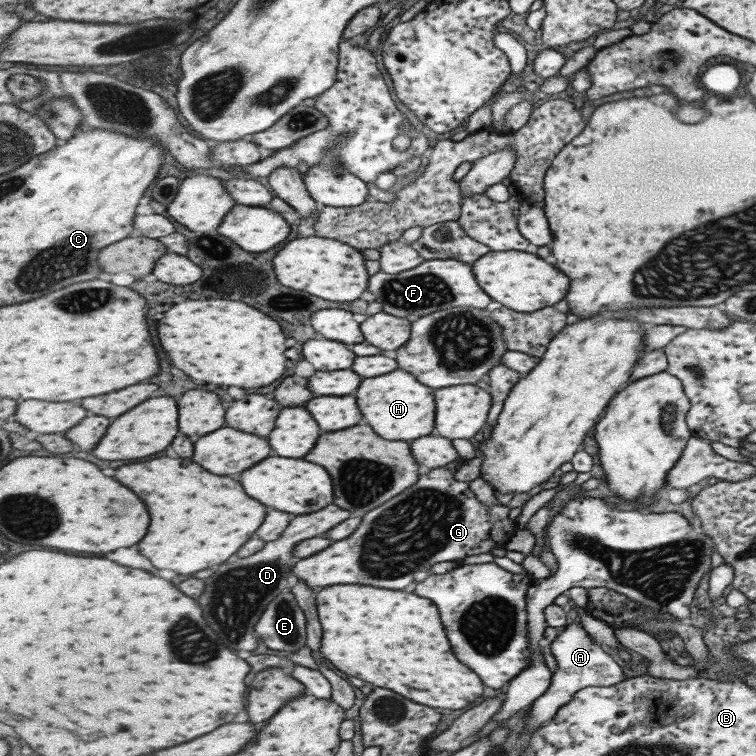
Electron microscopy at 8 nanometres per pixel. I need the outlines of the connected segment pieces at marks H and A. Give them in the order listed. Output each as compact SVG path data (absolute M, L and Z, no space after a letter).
M401 369L377 378L367 378L357 396L359 406L363 408L363 418L375 428L375 432L379 432L379 436L387 440L413 442L435 430L435 390L427 388L413 374Z
M569 623L565 628L558 632L558 636L551 643L552 656L557 662L557 670L552 677L552 683L547 692L539 697L529 708L525 720L525 730L521 734L530 734L533 736L539 727L546 726L555 719L563 707L575 698L575 695L584 688L590 686L609 687L625 681L623 668L619 662L605 652L605 647L593 640L591 633L583 627L583 623Z

